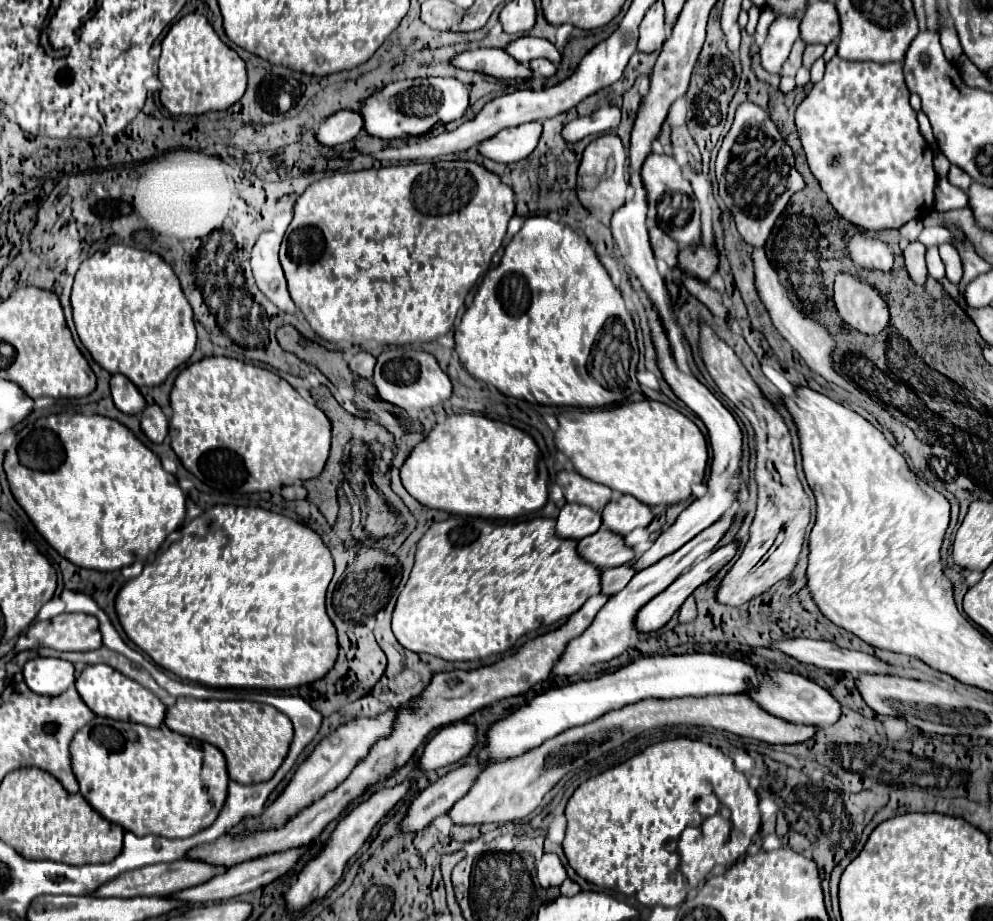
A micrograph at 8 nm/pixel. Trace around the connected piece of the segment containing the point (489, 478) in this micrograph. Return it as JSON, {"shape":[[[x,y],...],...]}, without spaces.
{"shape":[[[453,414],[447,416],[443,424],[435,424],[409,452],[401,466],[401,482],[405,490],[427,508],[479,518],[519,518],[543,508],[547,502],[547,472],[539,470],[537,460],[539,448],[523,430],[477,414]]]}

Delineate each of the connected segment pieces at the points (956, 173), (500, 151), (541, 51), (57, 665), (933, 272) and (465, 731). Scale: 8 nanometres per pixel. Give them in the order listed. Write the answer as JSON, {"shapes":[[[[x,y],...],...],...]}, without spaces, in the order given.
{"shapes":[[[[951,166],[947,180],[949,180],[953,186],[957,186],[957,188],[961,188],[961,190],[965,190],[965,192],[967,192],[969,186],[971,186],[971,176],[969,176],[967,172],[963,172],[959,166]]],[[[527,122],[523,126],[505,128],[503,132],[499,132],[499,136],[487,140],[487,144],[479,144],[479,152],[495,162],[519,162],[535,150],[541,132],[541,122]]],[[[523,36],[515,42],[511,42],[505,48],[507,54],[511,54],[515,60],[519,60],[521,64],[527,64],[535,58],[547,58],[551,62],[561,62],[561,52],[543,38],[533,38],[533,36]]],[[[33,658],[23,668],[25,684],[37,692],[47,696],[57,696],[65,692],[75,682],[73,664],[59,658]]],[[[935,246],[927,248],[927,252],[925,252],[925,262],[927,262],[929,276],[933,276],[935,280],[939,280],[941,276],[945,276],[945,268],[943,268],[943,262],[941,262],[941,258],[939,258]]],[[[457,722],[441,728],[427,744],[417,762],[421,772],[449,766],[471,752],[475,746],[475,726]]]]}

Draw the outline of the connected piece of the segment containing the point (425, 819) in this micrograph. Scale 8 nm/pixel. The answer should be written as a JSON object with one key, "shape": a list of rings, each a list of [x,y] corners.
{"shape":[[[483,762],[465,764],[443,778],[439,778],[435,784],[427,786],[407,808],[407,814],[399,822],[399,830],[403,834],[413,834],[423,828],[427,828],[437,816],[445,814],[455,800],[467,794],[467,788],[475,782],[475,776],[485,768]]]}

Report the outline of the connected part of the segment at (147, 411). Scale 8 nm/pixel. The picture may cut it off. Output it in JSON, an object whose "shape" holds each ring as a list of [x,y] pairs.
{"shape":[[[151,404],[151,406],[145,406],[143,408],[143,414],[141,414],[141,430],[145,432],[145,436],[155,442],[155,444],[161,444],[167,436],[167,418],[165,414],[161,412],[161,408],[157,404]]]}

